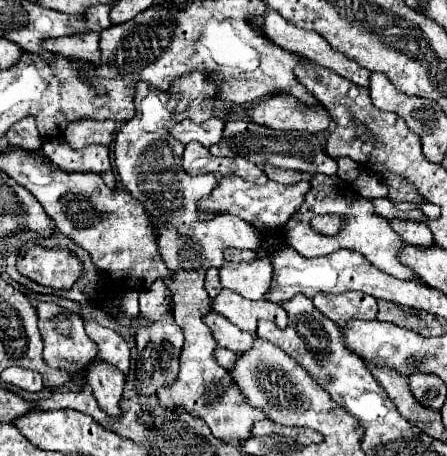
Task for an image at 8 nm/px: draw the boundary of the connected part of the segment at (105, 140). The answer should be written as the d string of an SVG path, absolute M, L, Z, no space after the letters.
M80 119L68 125L64 131L64 139L72 147L88 147L92 143L110 147L112 143L112 131L116 131L116 123L112 119L108 121L92 121L92 119Z

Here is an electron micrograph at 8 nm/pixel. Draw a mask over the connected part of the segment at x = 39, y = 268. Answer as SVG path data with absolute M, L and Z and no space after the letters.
M24 243L18 251L16 269L24 277L52 289L72 289L82 277L82 263L70 249L48 249L36 243Z

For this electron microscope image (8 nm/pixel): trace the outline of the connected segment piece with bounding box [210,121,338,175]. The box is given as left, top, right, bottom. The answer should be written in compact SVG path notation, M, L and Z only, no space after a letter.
M226 121L222 141L218 145L212 145L210 151L216 157L244 157L258 167L264 163L270 163L274 167L282 169L296 169L296 171L308 171L308 173L324 173L324 175L336 175L338 163L326 155L322 145L312 133L302 131L274 131L250 121Z

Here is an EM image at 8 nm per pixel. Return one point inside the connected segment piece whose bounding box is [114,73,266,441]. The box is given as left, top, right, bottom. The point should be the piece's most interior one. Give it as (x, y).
(142, 147)

